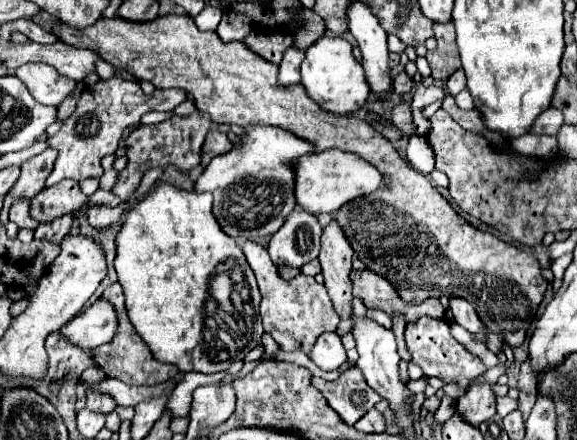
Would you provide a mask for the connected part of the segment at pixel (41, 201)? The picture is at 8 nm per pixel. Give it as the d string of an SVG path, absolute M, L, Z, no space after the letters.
M65 179L53 187L47 187L37 193L31 201L29 215L37 223L51 223L65 213L79 211L87 197L81 193L79 183L75 179Z

